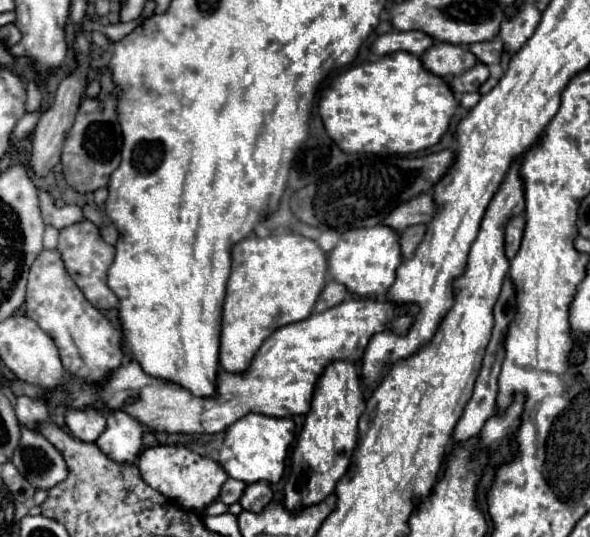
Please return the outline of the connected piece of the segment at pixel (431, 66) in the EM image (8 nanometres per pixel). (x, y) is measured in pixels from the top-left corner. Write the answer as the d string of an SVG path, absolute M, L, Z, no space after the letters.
M435 43L425 51L421 61L427 71L439 77L461 75L463 71L471 69L477 63L475 55L467 47L453 45L453 43Z

